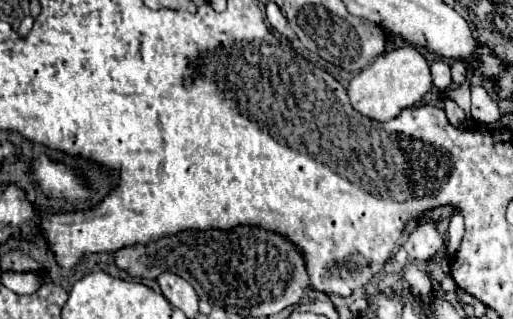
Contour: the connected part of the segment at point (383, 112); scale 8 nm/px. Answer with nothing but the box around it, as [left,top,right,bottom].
[349,46,431,122]

